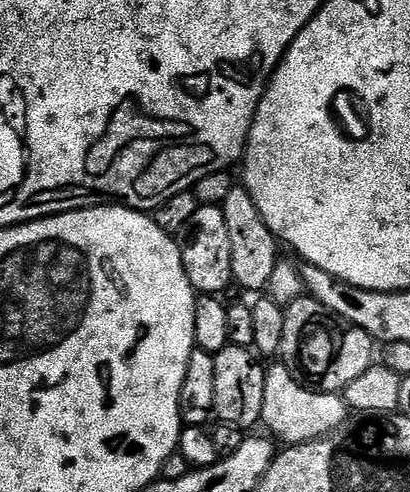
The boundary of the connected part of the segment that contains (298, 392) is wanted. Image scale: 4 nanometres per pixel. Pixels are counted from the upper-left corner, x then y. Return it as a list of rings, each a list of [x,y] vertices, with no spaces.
[[[282,363],[268,364],[266,370],[267,382],[261,425],[262,428],[268,429],[266,432],[272,438],[280,437],[281,440],[287,441],[283,443],[288,446],[304,445],[307,441],[330,438],[348,424],[349,410],[340,394],[317,393],[313,389],[306,388],[291,376],[286,365]]]

